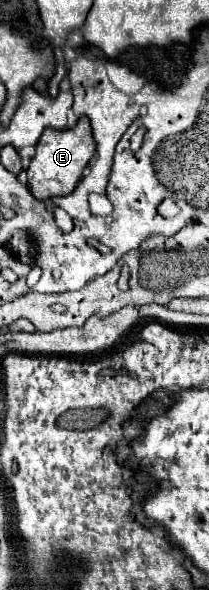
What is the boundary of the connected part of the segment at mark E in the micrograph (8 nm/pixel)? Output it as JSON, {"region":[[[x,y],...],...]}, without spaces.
{"region":[[[80,117],[72,129],[46,129],[36,143],[36,153],[30,161],[28,187],[36,199],[48,199],[56,195],[70,195],[78,185],[84,167],[96,153],[96,143],[92,137],[92,127],[86,117]]]}

